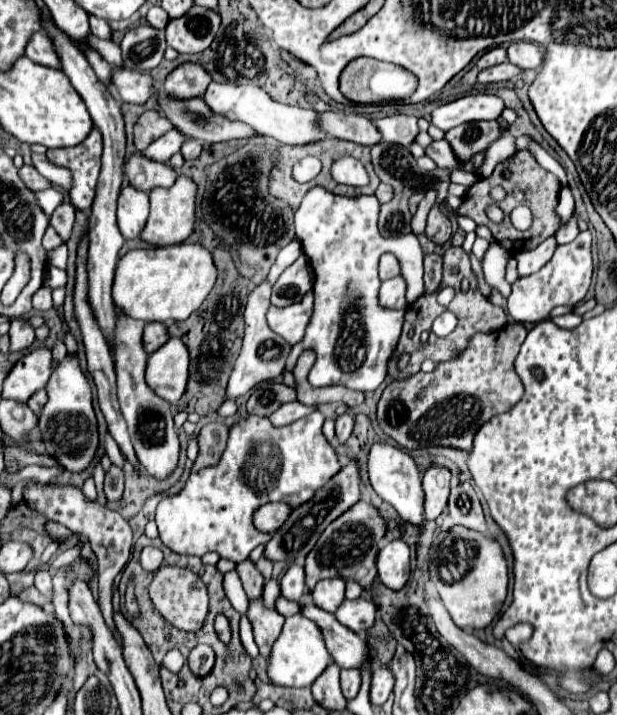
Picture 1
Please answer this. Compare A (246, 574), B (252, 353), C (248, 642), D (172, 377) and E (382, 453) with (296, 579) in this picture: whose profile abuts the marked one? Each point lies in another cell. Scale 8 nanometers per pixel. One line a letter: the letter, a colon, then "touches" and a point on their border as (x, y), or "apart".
A: apart
B: apart
C: apart
D: apart
E: apart

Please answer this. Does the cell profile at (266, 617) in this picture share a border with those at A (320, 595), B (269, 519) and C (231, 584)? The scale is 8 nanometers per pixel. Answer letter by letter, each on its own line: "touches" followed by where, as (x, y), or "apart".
A: apart
B: apart
C: touches (247, 607)

